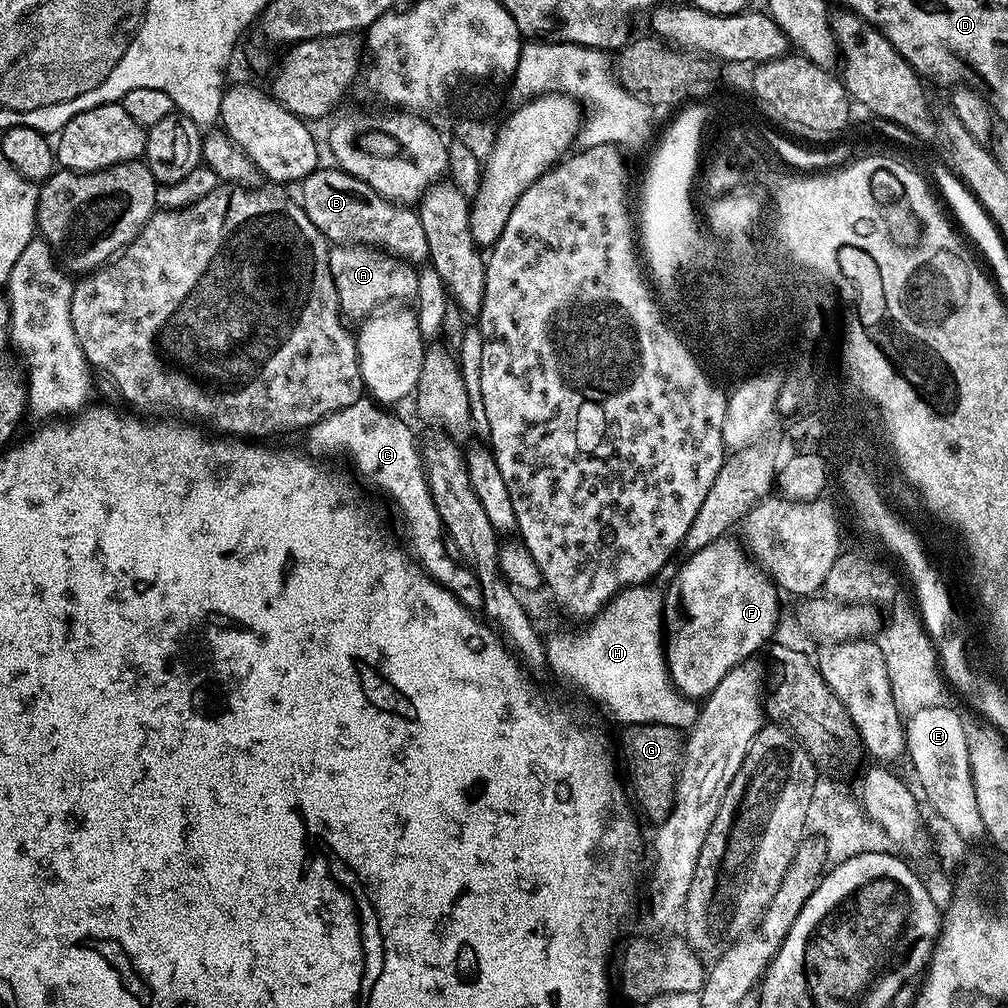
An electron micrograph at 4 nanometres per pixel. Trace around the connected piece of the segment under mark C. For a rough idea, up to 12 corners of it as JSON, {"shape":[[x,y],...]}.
{"shape":[[362,398],[307,429],[392,499],[406,551],[467,608],[471,568],[452,564],[421,449],[404,420]]}

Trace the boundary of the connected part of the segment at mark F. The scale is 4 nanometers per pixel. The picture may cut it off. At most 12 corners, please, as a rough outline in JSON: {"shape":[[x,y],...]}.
{"shape":[[736,540],[662,596],[668,676],[703,701],[773,639],[777,585]]}

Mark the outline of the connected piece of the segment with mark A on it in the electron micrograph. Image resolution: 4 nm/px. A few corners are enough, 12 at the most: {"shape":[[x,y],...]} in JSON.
{"shape":[[367,245],[328,261],[340,315],[363,321],[411,301],[417,269]]}

